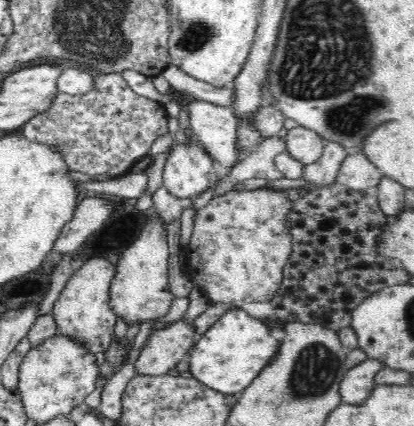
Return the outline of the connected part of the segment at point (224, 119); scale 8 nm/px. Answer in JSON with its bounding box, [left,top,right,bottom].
[187,98,236,167]

